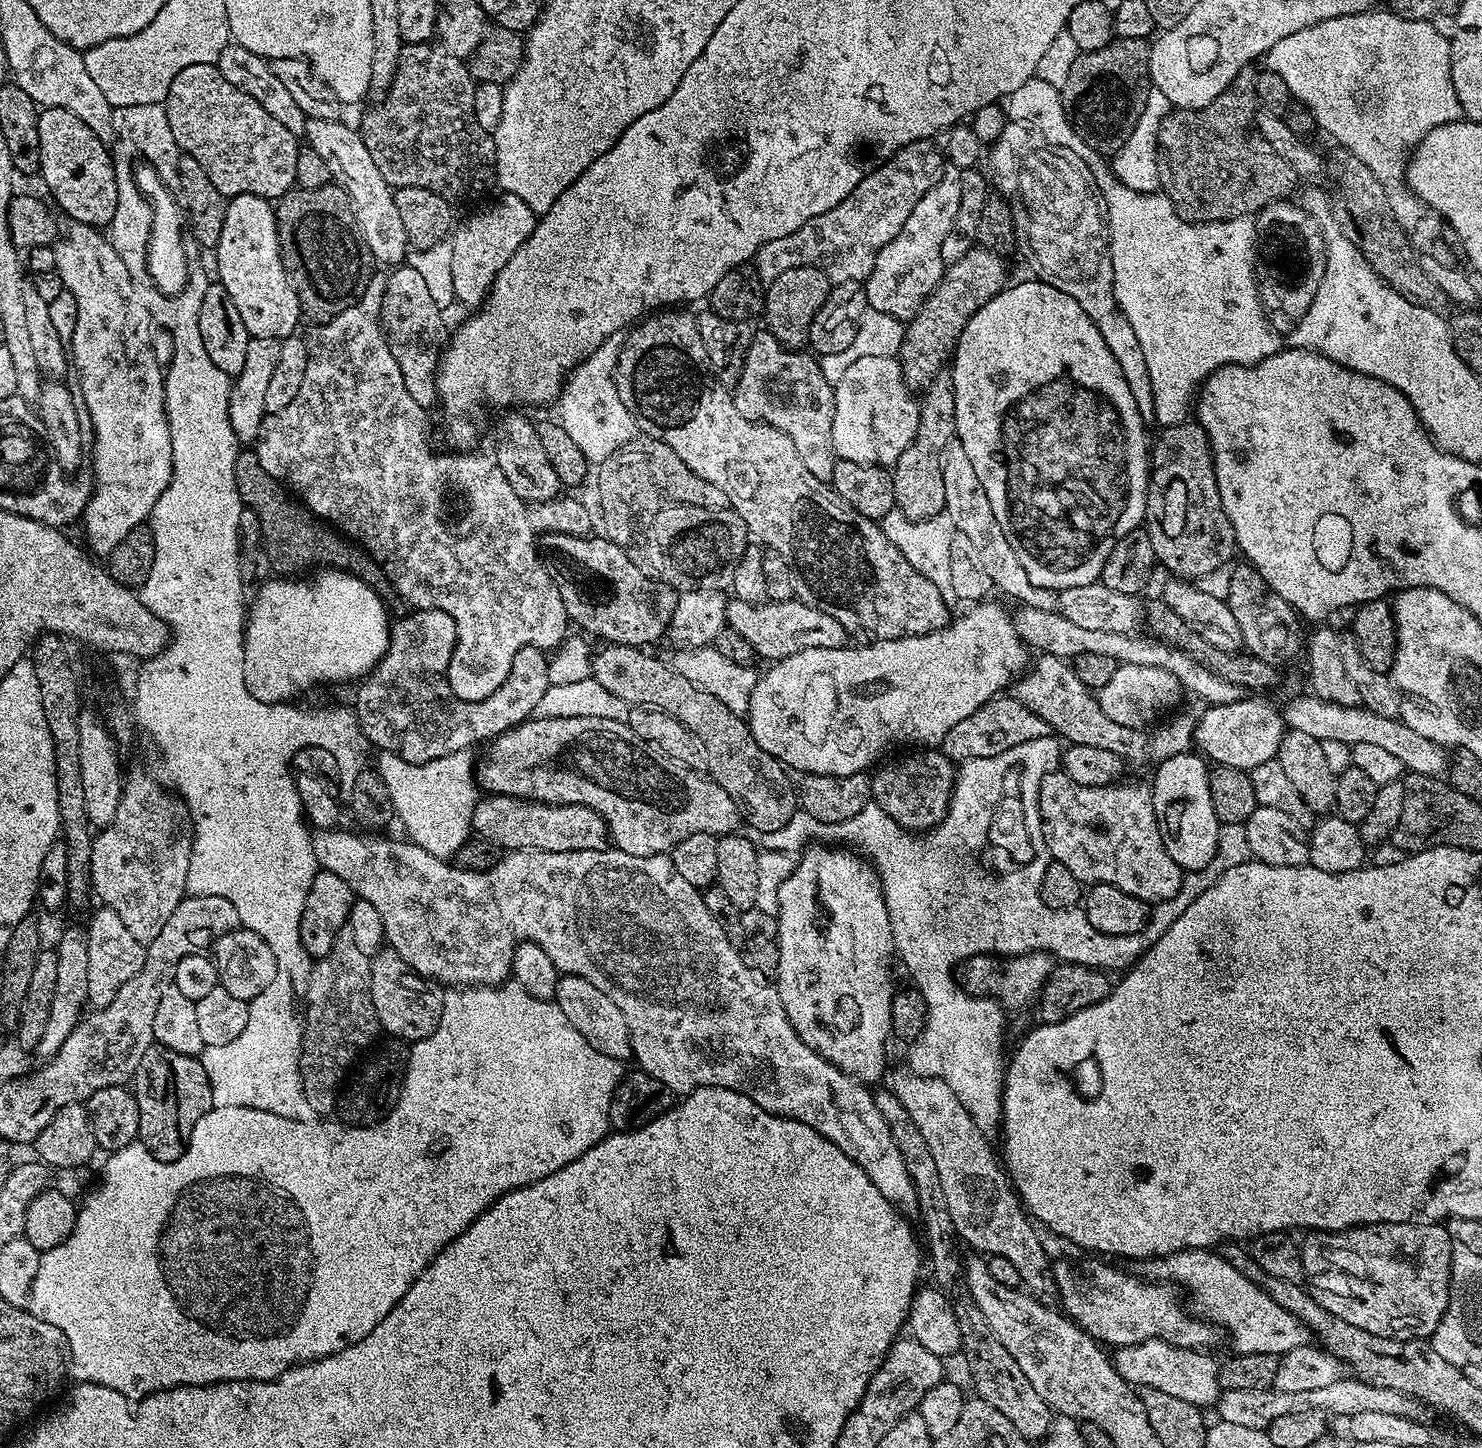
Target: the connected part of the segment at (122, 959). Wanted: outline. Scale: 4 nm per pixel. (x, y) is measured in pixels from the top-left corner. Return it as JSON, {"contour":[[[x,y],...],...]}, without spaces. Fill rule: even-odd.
{"contour":[[[103,906],[97,907],[97,909],[97,912],[92,916],[92,921],[86,924],[88,949],[90,950],[90,967],[86,974],[86,990],[88,991],[88,1004],[93,1009],[104,1008],[110,1002],[114,1002],[118,990],[122,986],[126,986],[126,982],[130,982],[130,978],[134,978],[134,974],[138,974],[138,970],[142,970],[146,947],[142,942],[138,942],[138,938],[134,938],[134,934],[130,934],[130,930],[126,930],[122,918],[118,918],[118,914],[114,914],[114,910]]]}

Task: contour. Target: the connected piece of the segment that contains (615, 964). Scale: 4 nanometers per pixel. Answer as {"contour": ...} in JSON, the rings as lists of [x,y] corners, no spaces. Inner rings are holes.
{"contour":[[[320,830],[312,837],[314,854],[317,865],[323,871],[330,874],[338,874],[342,882],[350,886],[350,890],[359,899],[370,902],[374,910],[382,918],[384,927],[384,939],[387,947],[392,948],[419,974],[428,980],[434,980],[441,986],[471,986],[471,985],[501,985],[509,979],[512,970],[512,952],[521,940],[529,940],[542,950],[546,950],[550,962],[554,962],[557,972],[566,976],[581,976],[586,982],[598,986],[618,1010],[622,1010],[622,1018],[626,1018],[626,1026],[630,1030],[630,1042],[632,1043],[632,1056],[637,1060],[639,1071],[650,1074],[662,1082],[662,1086],[669,1088],[674,1094],[687,1094],[696,1088],[706,1086],[718,1086],[726,1090],[744,1092],[762,1110],[766,1110],[771,1116],[785,1116],[791,1120],[802,1122],[810,1126],[810,1130],[816,1130],[846,1158],[850,1158],[866,1174],[869,1184],[878,1186],[878,1194],[885,1196],[892,1204],[901,1210],[915,1209],[916,1188],[912,1184],[910,1174],[906,1174],[906,1162],[902,1162],[902,1154],[898,1154],[898,1146],[894,1143],[894,1137],[890,1134],[890,1126],[882,1119],[882,1113],[876,1105],[876,1097],[859,1080],[853,1080],[838,1066],[834,1066],[822,1054],[810,1050],[790,1026],[790,1018],[786,1018],[786,1010],[782,1006],[782,998],[778,994],[775,983],[761,972],[750,970],[746,966],[741,949],[730,944],[730,939],[723,932],[722,926],[715,920],[710,910],[706,908],[706,902],[701,889],[690,886],[674,870],[674,862],[671,855],[663,856],[639,856],[638,854],[626,854],[615,846],[609,846],[602,850],[578,850],[577,852],[539,852],[538,850],[522,850],[516,852],[505,851],[492,868],[484,872],[469,872],[466,868],[453,866],[447,859],[430,854],[422,850],[422,846],[412,843],[407,838],[401,840],[371,840],[371,835],[355,836],[352,832],[340,832],[341,830]]]}

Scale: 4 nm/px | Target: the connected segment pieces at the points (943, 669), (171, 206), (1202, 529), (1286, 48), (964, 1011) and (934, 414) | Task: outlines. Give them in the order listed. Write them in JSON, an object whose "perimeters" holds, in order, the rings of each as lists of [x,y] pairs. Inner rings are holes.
{"perimeters":[[[[980,602],[969,607],[972,609],[965,616],[960,616],[957,620],[955,617],[948,627],[930,634],[907,636],[897,640],[879,640],[876,644],[868,644],[867,646],[802,650],[798,654],[790,654],[790,658],[782,658],[769,663],[767,665],[768,673],[765,676],[763,673],[757,679],[752,697],[748,699],[746,719],[749,730],[754,734],[754,742],[758,742],[758,746],[762,746],[762,750],[766,750],[766,754],[770,754],[775,760],[780,761],[785,768],[796,774],[858,774],[859,772],[868,772],[881,759],[879,756],[887,748],[894,747],[895,744],[938,746],[946,738],[947,732],[953,726],[958,726],[958,722],[962,722],[962,718],[970,718],[970,714],[974,714],[974,710],[978,710],[986,702],[995,700],[1029,667],[1029,649],[1021,640],[1020,635],[1017,634],[1010,612],[1007,612],[1000,604],[988,603]]],[[[137,159],[133,163],[135,185],[139,192],[147,197],[152,206],[152,224],[150,242],[147,246],[147,272],[151,285],[167,296],[176,296],[188,284],[192,266],[188,262],[186,250],[186,212],[173,192],[168,189],[163,173],[148,160]]],[[[1185,422],[1178,426],[1170,426],[1169,428],[1160,428],[1158,434],[1160,437],[1155,437],[1154,447],[1150,452],[1150,479],[1148,481],[1148,505],[1144,511],[1144,519],[1146,521],[1146,527],[1150,538],[1152,539],[1152,545],[1154,546],[1154,554],[1157,561],[1161,565],[1165,564],[1169,568],[1173,577],[1189,582],[1200,582],[1203,576],[1208,576],[1211,572],[1216,572],[1228,559],[1231,558],[1232,552],[1237,551],[1236,547],[1236,535],[1234,534],[1234,526],[1230,522],[1230,518],[1226,514],[1226,510],[1222,506],[1222,498],[1220,497],[1220,491],[1216,485],[1216,469],[1212,467],[1212,448],[1208,444],[1208,436],[1204,433],[1203,428],[1199,426],[1193,426],[1191,423]]],[[[1391,10],[1376,11],[1323,20],[1314,26],[1306,26],[1306,30],[1298,30],[1298,34],[1282,38],[1282,42],[1274,42],[1266,54],[1266,68],[1286,82],[1293,101],[1314,114],[1319,131],[1333,136],[1339,147],[1354,154],[1354,158],[1378,178],[1386,190],[1390,210],[1413,249],[1420,254],[1432,254],[1437,251],[1440,235],[1446,232],[1445,222],[1402,183],[1402,177],[1412,149],[1427,132],[1461,119],[1458,94],[1452,81],[1452,46],[1448,38],[1434,30],[1430,20],[1402,18]],[[1388,36],[1396,36],[1396,44],[1388,44]]],[[[1051,735],[1046,738],[1034,738],[1034,742],[1022,742],[1022,746],[1014,746],[1011,750],[1005,750],[1003,754],[994,754],[994,758],[974,758],[973,760],[963,761],[963,763],[959,765],[956,773],[956,784],[952,788],[952,801],[948,804],[948,813],[945,814],[944,819],[941,820],[935,828],[931,829],[927,835],[913,834],[909,829],[900,825],[897,820],[887,816],[875,802],[870,802],[862,810],[858,810],[858,814],[854,814],[854,818],[846,818],[846,822],[823,824],[822,822],[818,822],[818,818],[814,818],[802,810],[797,810],[790,818],[790,822],[786,822],[786,826],[781,826],[779,830],[759,832],[753,828],[748,828],[746,832],[750,843],[759,845],[765,852],[800,854],[803,853],[806,846],[811,845],[813,842],[831,842],[836,846],[860,844],[861,849],[859,848],[859,851],[867,857],[872,867],[876,869],[877,876],[880,878],[882,894],[884,895],[884,902],[886,904],[886,914],[890,916],[892,947],[895,955],[898,957],[899,963],[901,960],[901,962],[908,967],[908,972],[912,975],[911,983],[920,991],[922,998],[926,998],[926,1026],[922,1030],[922,1034],[907,1045],[907,1067],[911,1069],[911,1071],[916,1072],[919,1076],[929,1076],[930,1078],[938,1078],[942,1082],[946,1082],[946,1086],[950,1086],[950,1090],[954,1090],[954,1094],[958,1094],[958,1102],[962,1102],[962,1106],[966,1108],[970,1114],[970,1118],[974,1118],[978,1130],[991,1129],[993,1126],[1000,1128],[1002,1124],[1004,1074],[1006,1071],[1006,1052],[1004,1056],[1004,1016],[1006,1017],[1006,1012],[997,1001],[987,996],[972,996],[968,992],[965,992],[959,979],[954,975],[955,967],[964,963],[964,961],[968,960],[970,957],[977,955],[998,955],[1002,958],[1007,958],[1010,956],[1021,956],[1030,952],[1046,952],[1050,953],[1055,959],[1061,960],[1063,963],[1086,965],[1088,968],[1098,968],[1107,972],[1112,972],[1116,969],[1118,969],[1118,972],[1125,971],[1139,963],[1141,957],[1158,942],[1158,939],[1166,934],[1170,926],[1178,920],[1179,915],[1186,912],[1187,906],[1190,906],[1195,898],[1205,893],[1226,870],[1234,869],[1236,866],[1244,864],[1245,861],[1251,857],[1249,842],[1246,838],[1246,830],[1243,824],[1221,824],[1218,834],[1218,850],[1215,851],[1214,858],[1211,859],[1210,865],[1204,867],[1202,871],[1185,873],[1182,886],[1179,887],[1178,893],[1166,902],[1153,905],[1147,925],[1142,931],[1139,931],[1138,934],[1101,936],[1098,930],[1094,930],[1094,926],[1090,926],[1090,918],[1085,914],[1083,907],[1051,908],[1050,906],[1046,906],[1046,902],[1042,902],[1042,898],[1040,897],[1042,874],[1046,874],[1046,866],[1050,862],[1050,857],[1048,848],[1044,845],[1044,835],[1042,834],[1042,826],[1040,825],[1038,794],[1040,793],[1044,775],[1048,772],[1057,771],[1061,760],[1061,741],[1057,739],[1055,735]]],[[[940,371],[930,382],[930,386],[923,389],[919,402],[918,434],[914,434],[914,442],[910,442],[906,450],[902,450],[891,469],[894,498],[896,508],[906,518],[935,520],[944,512],[946,502],[946,485],[942,482],[942,450],[946,450],[956,434],[954,378],[951,371]]]]}

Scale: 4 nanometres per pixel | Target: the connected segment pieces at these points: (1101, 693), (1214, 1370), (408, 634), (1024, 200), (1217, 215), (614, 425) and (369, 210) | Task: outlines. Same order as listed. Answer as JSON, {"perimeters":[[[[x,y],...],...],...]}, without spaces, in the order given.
{"perimeters":[[[[1133,664],[1117,666],[1114,670],[1114,678],[1110,678],[1110,682],[1106,682],[1106,686],[1102,686],[1096,692],[1097,702],[1112,721],[1120,723],[1121,726],[1145,730],[1151,729],[1163,712],[1178,707],[1180,696],[1182,697],[1180,683],[1178,678],[1174,678],[1174,674],[1170,674],[1170,670],[1160,670],[1158,666]]],[[[1147,1340],[1134,1346],[1116,1348],[1114,1363],[1118,1374],[1128,1384],[1137,1389],[1153,1388],[1162,1390],[1174,1398],[1182,1398],[1182,1402],[1190,1402],[1201,1410],[1215,1405],[1220,1399],[1220,1368],[1216,1360],[1204,1350],[1194,1348],[1176,1348],[1164,1340]]],[[[421,608],[409,611],[397,620],[400,621],[391,625],[388,634],[386,654],[371,673],[355,685],[354,711],[373,749],[389,752],[415,764],[434,762],[434,758],[446,758],[446,754],[454,754],[463,748],[471,749],[472,744],[483,745],[495,736],[501,736],[506,730],[523,724],[535,713],[532,711],[543,702],[544,695],[550,689],[549,657],[539,648],[523,648],[518,650],[518,654],[514,654],[510,674],[506,674],[506,682],[502,682],[502,686],[498,686],[498,690],[494,690],[490,698],[482,698],[478,702],[460,700],[454,690],[450,690],[447,673],[456,645],[454,618],[450,618],[450,614],[442,610]]],[[[1011,122],[1005,123],[1002,134],[998,134],[990,152],[991,183],[1010,206],[1019,247],[1024,247],[1032,255],[1032,268],[1040,275],[1037,277],[1055,291],[1061,292],[1065,298],[1078,302],[1081,313],[1087,316],[1094,326],[1098,326],[1098,334],[1102,334],[1106,346],[1110,346],[1110,354],[1114,354],[1118,366],[1122,366],[1122,374],[1130,385],[1130,394],[1134,394],[1134,402],[1138,402],[1138,414],[1142,414],[1145,422],[1155,421],[1154,386],[1151,385],[1150,369],[1146,366],[1142,345],[1134,334],[1134,326],[1126,322],[1112,289],[1114,266],[1108,245],[1108,217],[1090,166],[1082,158],[1078,158],[1074,150],[1046,142],[1046,138],[1042,138],[1042,134],[1038,134],[1036,128]]],[[[1249,66],[1238,70],[1234,82],[1201,108],[1176,108],[1169,111],[1158,130],[1156,161],[1160,175],[1160,188],[1163,195],[1176,207],[1179,216],[1198,224],[1218,224],[1236,222],[1241,216],[1252,216],[1276,200],[1287,200],[1293,194],[1298,177],[1296,171],[1278,155],[1278,150],[1262,138],[1256,131],[1256,73],[1255,67]]],[[[613,338],[602,342],[594,354],[590,354],[568,373],[563,389],[558,397],[560,416],[558,423],[570,434],[578,450],[590,462],[610,458],[622,446],[626,446],[637,435],[634,418],[624,411],[622,398],[618,398],[616,385],[616,363],[620,353],[621,341]]],[[[308,118],[303,139],[307,147],[312,148],[330,166],[332,180],[346,190],[354,214],[356,231],[367,255],[381,260],[387,266],[400,266],[405,263],[410,252],[406,230],[402,227],[402,218],[398,215],[398,206],[394,206],[394,189],[388,185],[386,178],[378,170],[366,142],[362,142],[359,131],[343,119]]]]}

